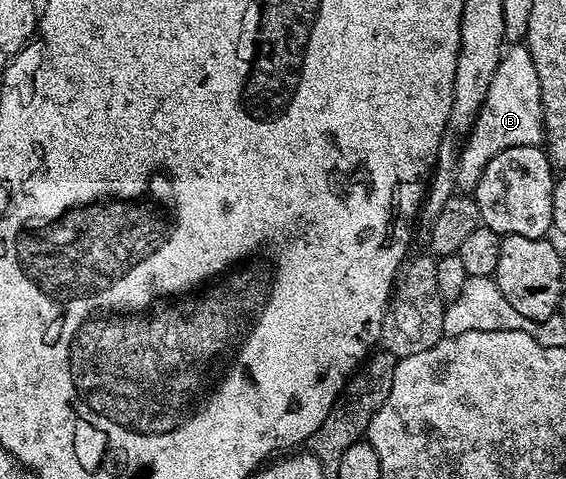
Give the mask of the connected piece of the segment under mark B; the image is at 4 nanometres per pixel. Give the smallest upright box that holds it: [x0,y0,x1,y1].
[456,44,545,191]

